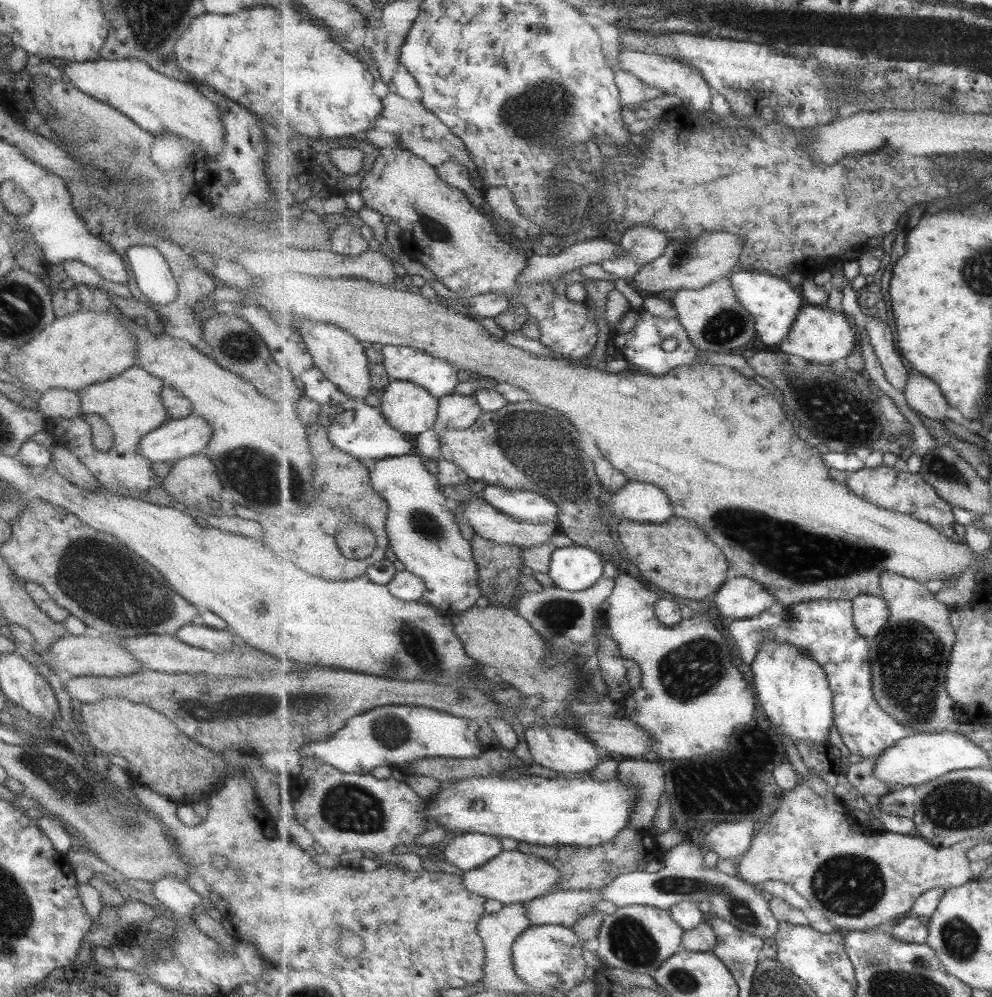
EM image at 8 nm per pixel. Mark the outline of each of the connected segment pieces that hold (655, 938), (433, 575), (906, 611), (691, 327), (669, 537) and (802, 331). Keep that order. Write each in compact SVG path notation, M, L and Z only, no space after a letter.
M625 906L606 920L598 933L598 957L609 966L617 966L631 972L655 976L661 965L683 951L685 930L671 916L671 912L653 906Z
M419 454L383 458L374 462L370 479L374 489L386 498L390 506L386 529L387 535L390 536L392 552L409 572L420 576L426 582L428 589L419 601L454 615L475 607L475 602L482 597L478 579L478 563L474 559L472 540L465 539L461 533L460 523L452 510L453 502L450 501L449 494L442 493L438 476L433 476L425 468L424 461L425 459Z
M893 571L882 574L882 589L881 596L889 603L891 617L873 642L872 684L877 702L899 724L913 726L911 732L955 731L959 725L953 718L955 702L945 688L956 640L952 609L939 602L925 583Z
M730 277L721 278L701 290L681 289L673 299L677 319L703 353L737 353L737 348L758 335L755 317L738 299Z
M676 515L664 523L621 519L616 530L634 570L641 570L645 578L655 582L659 589L675 595L679 601L689 602L715 595L732 576L727 555L706 538L706 533L693 520Z
M807 305L803 307L791 327L790 333L779 343L779 350L807 358L809 362L833 364L841 358L847 358L855 344L858 344L853 322L844 313L837 314L827 306Z

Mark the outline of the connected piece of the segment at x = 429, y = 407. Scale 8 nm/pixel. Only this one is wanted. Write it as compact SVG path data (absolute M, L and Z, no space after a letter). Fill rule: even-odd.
M392 380L381 397L380 409L404 436L434 429L439 420L439 399L418 383Z

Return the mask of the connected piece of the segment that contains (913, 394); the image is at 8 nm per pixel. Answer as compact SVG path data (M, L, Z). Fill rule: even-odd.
M911 374L904 395L908 405L917 414L933 421L947 420L951 405L939 385L935 384L933 380L929 380L921 374Z

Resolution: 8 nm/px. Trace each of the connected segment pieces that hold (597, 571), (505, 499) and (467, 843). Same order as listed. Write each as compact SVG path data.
M577 545L556 548L548 574L555 586L581 592L598 584L603 576L605 559L591 547Z
M489 484L481 491L482 498L491 506L517 520L547 524L558 518L559 507L537 491L509 490L505 486Z
M462 833L450 840L441 857L447 860L447 868L464 872L479 868L503 851L502 839L486 834Z

